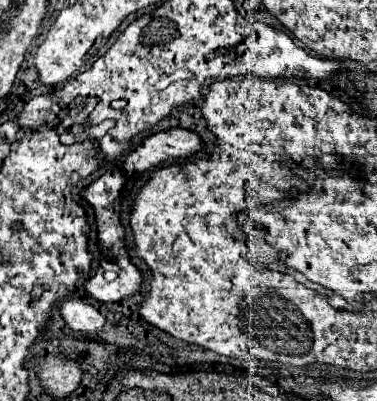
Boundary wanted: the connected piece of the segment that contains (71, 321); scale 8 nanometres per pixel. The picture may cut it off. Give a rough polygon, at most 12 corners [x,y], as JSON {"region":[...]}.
{"region":[[78,297],[60,301],[67,325],[84,333],[104,326],[104,315]]}

